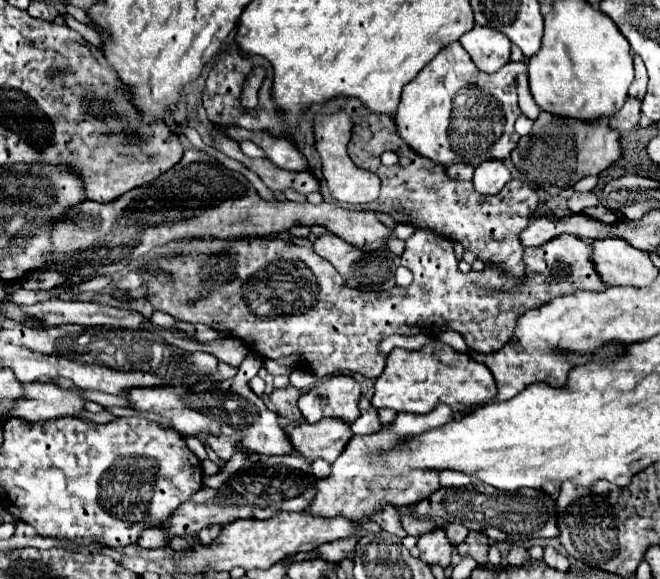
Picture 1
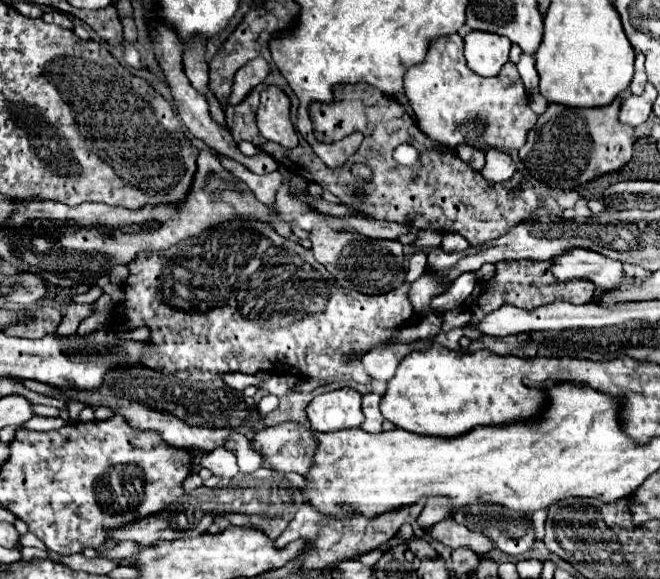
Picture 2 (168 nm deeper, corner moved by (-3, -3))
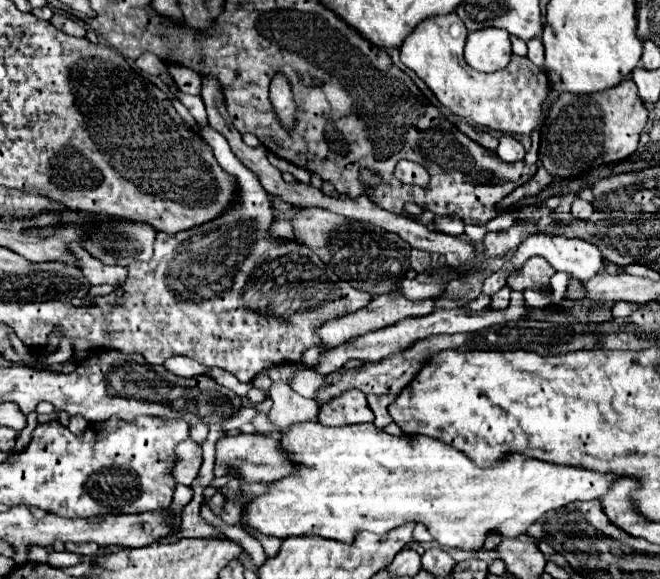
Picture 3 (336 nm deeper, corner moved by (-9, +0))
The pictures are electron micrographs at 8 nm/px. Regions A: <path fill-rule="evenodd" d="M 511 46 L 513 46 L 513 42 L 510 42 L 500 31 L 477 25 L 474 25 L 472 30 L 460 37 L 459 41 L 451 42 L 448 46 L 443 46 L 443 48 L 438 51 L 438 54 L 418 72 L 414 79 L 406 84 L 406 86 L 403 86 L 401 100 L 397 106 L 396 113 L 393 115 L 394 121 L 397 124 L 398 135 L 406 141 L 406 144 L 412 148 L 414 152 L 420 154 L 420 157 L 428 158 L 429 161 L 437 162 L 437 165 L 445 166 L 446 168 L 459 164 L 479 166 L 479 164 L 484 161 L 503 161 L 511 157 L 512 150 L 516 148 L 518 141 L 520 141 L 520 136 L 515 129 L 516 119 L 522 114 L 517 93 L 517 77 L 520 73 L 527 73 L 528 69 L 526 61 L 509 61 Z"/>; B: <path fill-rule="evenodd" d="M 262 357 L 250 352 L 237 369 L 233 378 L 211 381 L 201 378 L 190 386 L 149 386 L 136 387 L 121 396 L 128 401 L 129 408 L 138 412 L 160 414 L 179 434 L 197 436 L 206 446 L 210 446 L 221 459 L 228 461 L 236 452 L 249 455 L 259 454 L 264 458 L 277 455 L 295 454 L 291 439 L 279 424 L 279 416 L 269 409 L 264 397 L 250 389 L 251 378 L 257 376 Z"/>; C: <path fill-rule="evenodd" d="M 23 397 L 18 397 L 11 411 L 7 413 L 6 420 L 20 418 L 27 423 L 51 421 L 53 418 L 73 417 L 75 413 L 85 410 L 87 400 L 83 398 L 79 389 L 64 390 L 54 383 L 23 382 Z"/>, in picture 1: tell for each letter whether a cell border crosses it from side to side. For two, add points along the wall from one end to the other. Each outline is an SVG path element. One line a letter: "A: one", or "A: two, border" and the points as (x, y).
A: two, border (459, 41), (470, 60), (484, 72), (496, 71), (509, 61)
B: one
C: one

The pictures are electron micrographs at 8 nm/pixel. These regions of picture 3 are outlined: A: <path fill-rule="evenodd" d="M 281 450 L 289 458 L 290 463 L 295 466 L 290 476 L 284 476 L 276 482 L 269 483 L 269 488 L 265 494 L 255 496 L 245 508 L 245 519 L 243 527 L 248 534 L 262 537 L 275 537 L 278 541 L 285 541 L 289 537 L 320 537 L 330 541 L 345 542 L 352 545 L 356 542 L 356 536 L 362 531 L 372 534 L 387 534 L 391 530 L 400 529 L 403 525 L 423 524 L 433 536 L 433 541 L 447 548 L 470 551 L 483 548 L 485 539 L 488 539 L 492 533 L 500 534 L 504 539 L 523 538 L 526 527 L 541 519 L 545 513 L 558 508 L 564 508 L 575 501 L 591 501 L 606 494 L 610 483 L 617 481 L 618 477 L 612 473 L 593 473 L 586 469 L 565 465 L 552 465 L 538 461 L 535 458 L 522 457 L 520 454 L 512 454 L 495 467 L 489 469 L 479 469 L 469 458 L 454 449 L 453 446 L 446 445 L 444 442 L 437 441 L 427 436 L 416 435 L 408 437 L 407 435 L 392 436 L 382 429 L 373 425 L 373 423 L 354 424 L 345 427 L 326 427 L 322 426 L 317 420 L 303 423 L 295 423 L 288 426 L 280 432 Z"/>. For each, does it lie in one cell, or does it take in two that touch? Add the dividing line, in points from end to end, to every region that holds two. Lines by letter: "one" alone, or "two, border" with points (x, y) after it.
A: one

